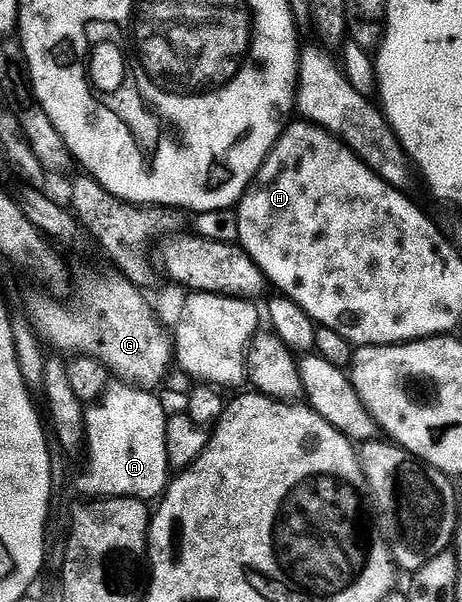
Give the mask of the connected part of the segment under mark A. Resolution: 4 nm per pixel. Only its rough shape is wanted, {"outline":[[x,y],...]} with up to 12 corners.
{"outline":[[111,381],[84,410],[85,497],[158,500],[168,412]]}

